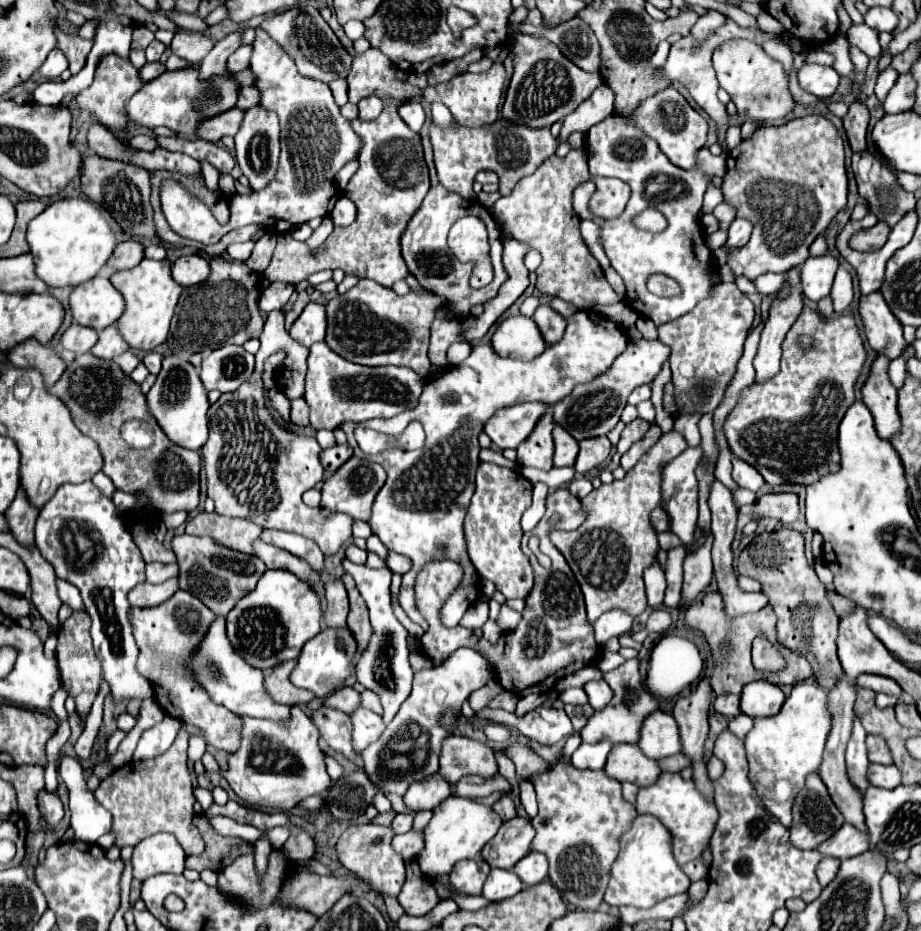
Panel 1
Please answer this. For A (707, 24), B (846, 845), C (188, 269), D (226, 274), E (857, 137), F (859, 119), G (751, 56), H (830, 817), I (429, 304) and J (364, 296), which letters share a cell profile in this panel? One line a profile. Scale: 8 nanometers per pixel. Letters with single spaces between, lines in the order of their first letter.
A
B
C
D
E F
G
H
I J

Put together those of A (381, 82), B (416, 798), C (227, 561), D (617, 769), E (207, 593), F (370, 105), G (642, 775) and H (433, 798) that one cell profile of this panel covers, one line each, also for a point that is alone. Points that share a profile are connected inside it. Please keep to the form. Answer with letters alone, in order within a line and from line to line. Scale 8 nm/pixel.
A
B H
C E
D G
F

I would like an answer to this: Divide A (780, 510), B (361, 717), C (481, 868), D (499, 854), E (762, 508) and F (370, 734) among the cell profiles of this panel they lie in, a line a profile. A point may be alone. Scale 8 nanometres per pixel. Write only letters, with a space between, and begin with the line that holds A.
A E
B F
C
D

